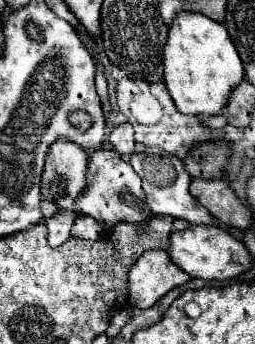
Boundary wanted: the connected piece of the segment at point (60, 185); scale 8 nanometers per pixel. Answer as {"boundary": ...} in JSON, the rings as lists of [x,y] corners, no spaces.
{"boundary":[[[57,139],[47,153],[45,159],[45,171],[41,177],[41,195],[43,199],[49,199],[57,203],[61,209],[73,209],[77,195],[83,191],[85,185],[85,171],[87,171],[87,153],[69,139]]]}

